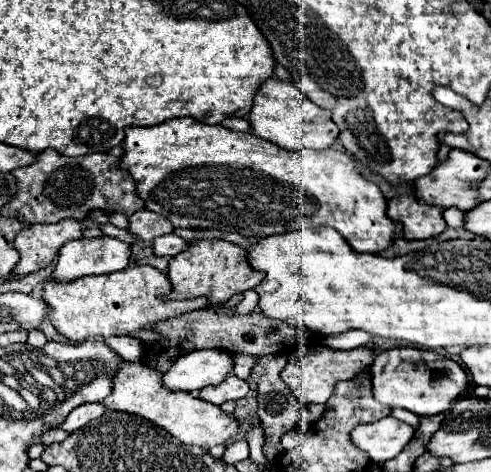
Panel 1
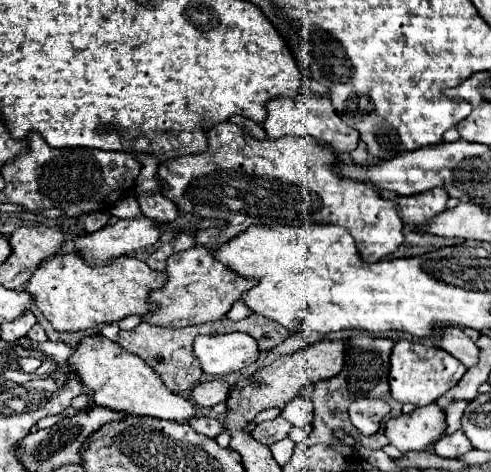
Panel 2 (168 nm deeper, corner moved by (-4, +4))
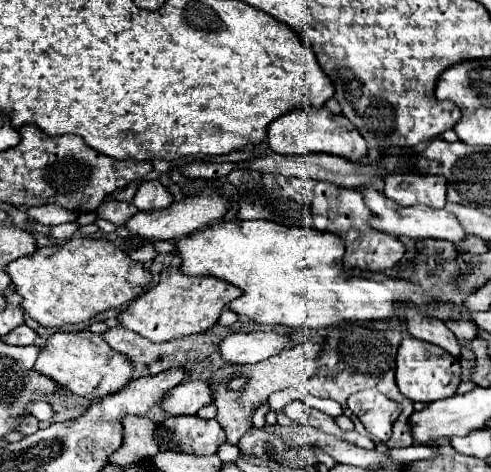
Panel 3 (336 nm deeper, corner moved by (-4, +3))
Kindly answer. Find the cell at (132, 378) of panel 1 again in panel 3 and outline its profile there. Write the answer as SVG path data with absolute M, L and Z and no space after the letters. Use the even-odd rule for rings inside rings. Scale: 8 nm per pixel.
M56 331L52 337L46 339L46 345L42 345L42 353L34 369L42 375L52 377L62 387L70 389L74 395L94 403L130 385L134 371L130 365L130 357L110 349L110 345L102 339L102 335L90 331L74 331L74 333Z

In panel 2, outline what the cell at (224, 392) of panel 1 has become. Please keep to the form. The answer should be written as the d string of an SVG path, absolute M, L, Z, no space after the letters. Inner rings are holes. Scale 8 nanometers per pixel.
M206 380L206 382L200 382L198 386L194 386L192 390L194 392L190 392L190 396L194 398L196 406L210 408L210 406L226 400L230 384L224 380Z

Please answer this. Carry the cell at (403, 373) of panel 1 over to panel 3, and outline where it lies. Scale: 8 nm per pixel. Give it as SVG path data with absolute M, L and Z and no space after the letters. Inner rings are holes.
M406 337L400 343L396 355L396 385L404 397L414 403L432 403L438 399L452 397L460 385L460 363L456 357L450 357L442 347Z

